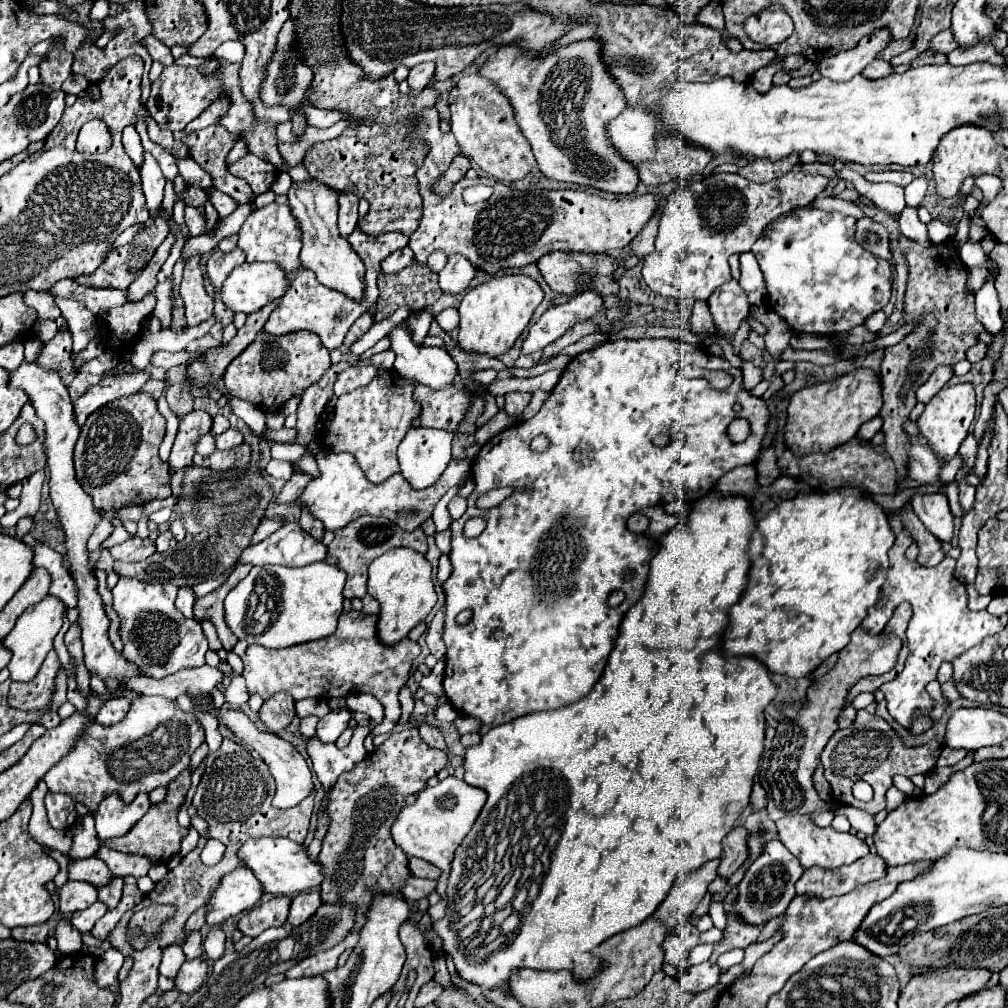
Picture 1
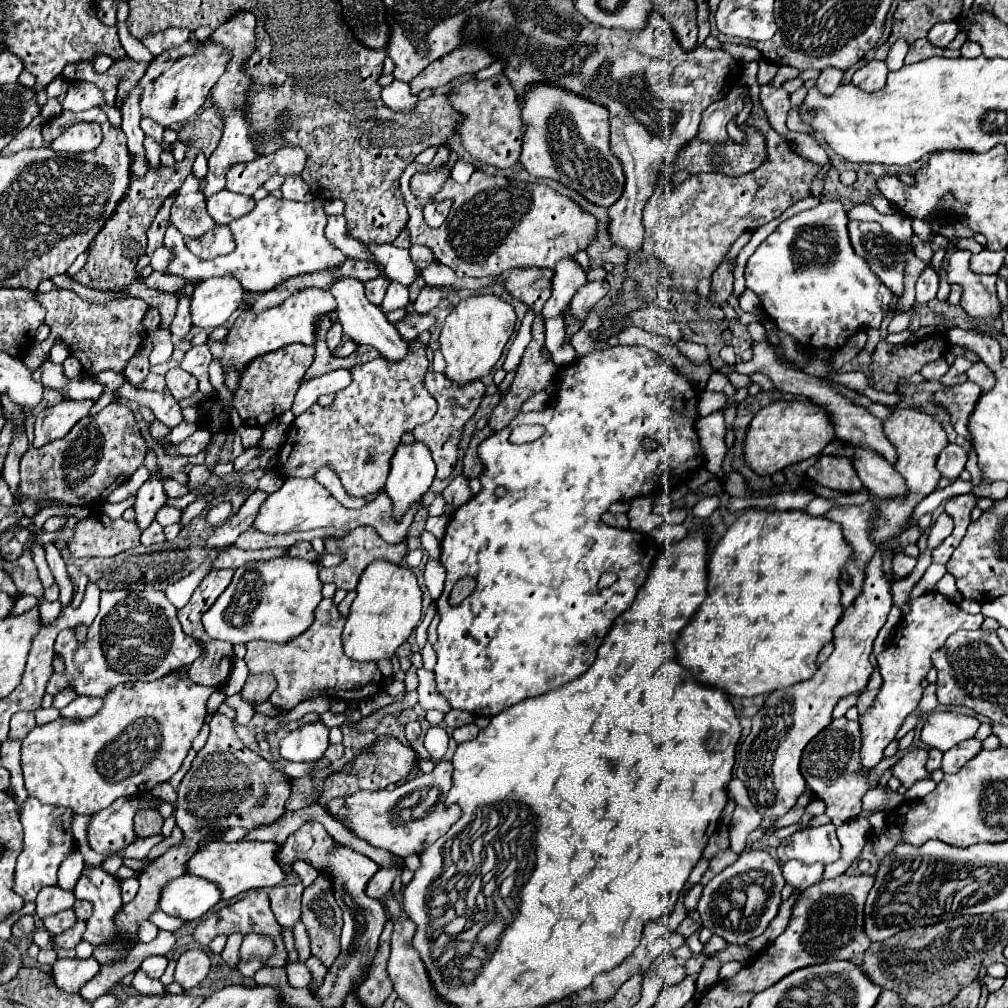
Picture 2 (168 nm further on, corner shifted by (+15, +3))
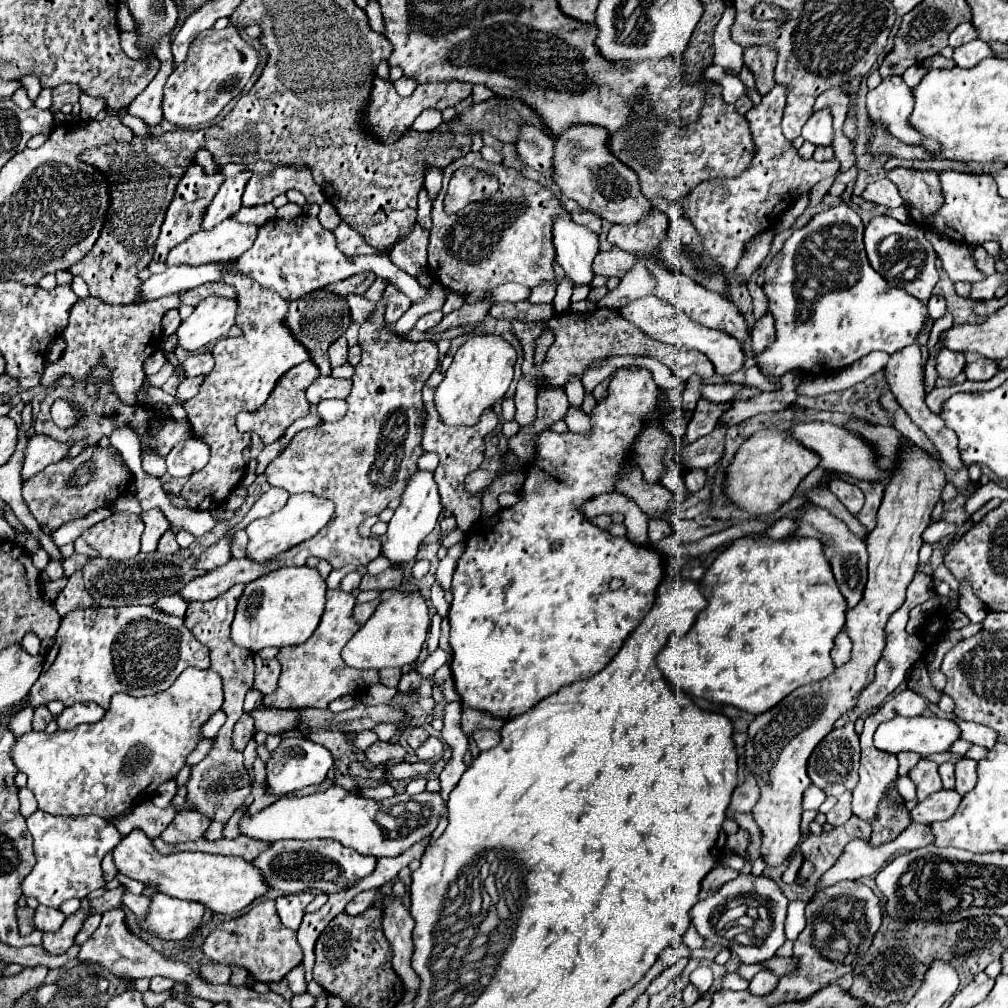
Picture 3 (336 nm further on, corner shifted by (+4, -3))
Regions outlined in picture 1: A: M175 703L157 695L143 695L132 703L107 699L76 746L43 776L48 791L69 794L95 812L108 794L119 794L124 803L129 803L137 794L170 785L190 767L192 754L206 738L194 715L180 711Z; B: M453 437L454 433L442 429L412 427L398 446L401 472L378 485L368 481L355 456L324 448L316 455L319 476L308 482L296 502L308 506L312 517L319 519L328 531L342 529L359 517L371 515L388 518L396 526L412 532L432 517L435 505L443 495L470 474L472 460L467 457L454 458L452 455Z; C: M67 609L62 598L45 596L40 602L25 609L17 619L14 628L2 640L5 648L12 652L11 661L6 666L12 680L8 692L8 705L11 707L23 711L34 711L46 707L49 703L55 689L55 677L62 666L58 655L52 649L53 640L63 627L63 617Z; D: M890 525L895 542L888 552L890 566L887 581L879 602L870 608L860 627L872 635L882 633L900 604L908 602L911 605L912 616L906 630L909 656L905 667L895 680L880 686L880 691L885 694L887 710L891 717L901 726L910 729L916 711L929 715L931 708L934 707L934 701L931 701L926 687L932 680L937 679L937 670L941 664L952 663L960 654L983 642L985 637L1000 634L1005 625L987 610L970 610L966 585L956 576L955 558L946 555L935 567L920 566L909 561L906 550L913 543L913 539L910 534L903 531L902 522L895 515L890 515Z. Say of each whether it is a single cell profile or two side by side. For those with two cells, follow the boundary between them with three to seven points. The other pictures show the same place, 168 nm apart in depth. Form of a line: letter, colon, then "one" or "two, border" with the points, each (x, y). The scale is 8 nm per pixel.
A: two, border (131, 703), (126, 715), (117, 723), (102, 725), (94, 722)
B: two, border (452, 456), (438, 479), (425, 488), (413, 487), (400, 472)
C: two, border (52, 649), (46, 654), (38, 667), (38, 671), (32, 678), (28, 681), (12, 681)
D: one

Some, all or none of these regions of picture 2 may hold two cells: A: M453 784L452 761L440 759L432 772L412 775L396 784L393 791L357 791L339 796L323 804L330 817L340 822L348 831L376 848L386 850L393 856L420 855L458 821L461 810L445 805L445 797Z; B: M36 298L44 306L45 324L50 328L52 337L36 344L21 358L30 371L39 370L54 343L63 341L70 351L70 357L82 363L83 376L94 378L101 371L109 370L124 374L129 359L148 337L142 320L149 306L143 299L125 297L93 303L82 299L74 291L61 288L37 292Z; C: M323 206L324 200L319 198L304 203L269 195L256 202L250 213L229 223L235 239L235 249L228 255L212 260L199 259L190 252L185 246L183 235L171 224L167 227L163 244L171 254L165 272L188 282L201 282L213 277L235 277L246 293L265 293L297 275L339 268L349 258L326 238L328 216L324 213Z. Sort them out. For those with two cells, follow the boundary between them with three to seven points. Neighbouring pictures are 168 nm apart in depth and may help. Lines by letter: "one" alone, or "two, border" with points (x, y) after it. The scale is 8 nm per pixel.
A: one
B: one
C: one

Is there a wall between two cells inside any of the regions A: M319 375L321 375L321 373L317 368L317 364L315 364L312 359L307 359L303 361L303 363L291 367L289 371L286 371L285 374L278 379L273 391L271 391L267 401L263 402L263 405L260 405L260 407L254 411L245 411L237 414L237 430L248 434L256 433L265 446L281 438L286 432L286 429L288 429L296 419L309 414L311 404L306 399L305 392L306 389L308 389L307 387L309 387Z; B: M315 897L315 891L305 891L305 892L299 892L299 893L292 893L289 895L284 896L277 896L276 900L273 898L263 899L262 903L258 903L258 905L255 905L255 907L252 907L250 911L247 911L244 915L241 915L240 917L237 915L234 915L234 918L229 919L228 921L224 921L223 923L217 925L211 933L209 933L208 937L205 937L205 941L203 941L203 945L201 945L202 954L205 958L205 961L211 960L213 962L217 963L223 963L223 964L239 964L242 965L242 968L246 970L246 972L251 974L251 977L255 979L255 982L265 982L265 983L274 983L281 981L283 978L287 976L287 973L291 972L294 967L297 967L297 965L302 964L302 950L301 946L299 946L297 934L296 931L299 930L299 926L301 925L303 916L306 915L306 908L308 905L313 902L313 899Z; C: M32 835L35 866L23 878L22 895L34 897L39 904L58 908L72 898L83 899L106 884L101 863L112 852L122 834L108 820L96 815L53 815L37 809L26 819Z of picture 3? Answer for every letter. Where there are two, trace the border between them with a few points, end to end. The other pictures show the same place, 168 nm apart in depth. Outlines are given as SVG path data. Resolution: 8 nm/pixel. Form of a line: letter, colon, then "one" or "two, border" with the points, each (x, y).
A: one
B: two, border (276, 900), (275, 907), (280, 921), (295, 931)
C: one

